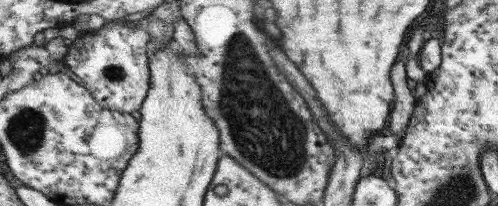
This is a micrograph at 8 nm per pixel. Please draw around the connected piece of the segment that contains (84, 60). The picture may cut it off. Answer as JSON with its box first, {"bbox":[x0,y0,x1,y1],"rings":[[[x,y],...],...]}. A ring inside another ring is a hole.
{"bbox":[62,19,151,114],"rings":[[[122,19],[106,21],[101,29],[84,32],[67,47],[62,62],[80,77],[82,84],[103,108],[130,114],[139,111],[147,99],[146,92],[149,92],[148,78],[151,78],[151,72],[148,72],[146,56],[148,40],[150,38],[142,28],[128,28],[122,24]]]}

